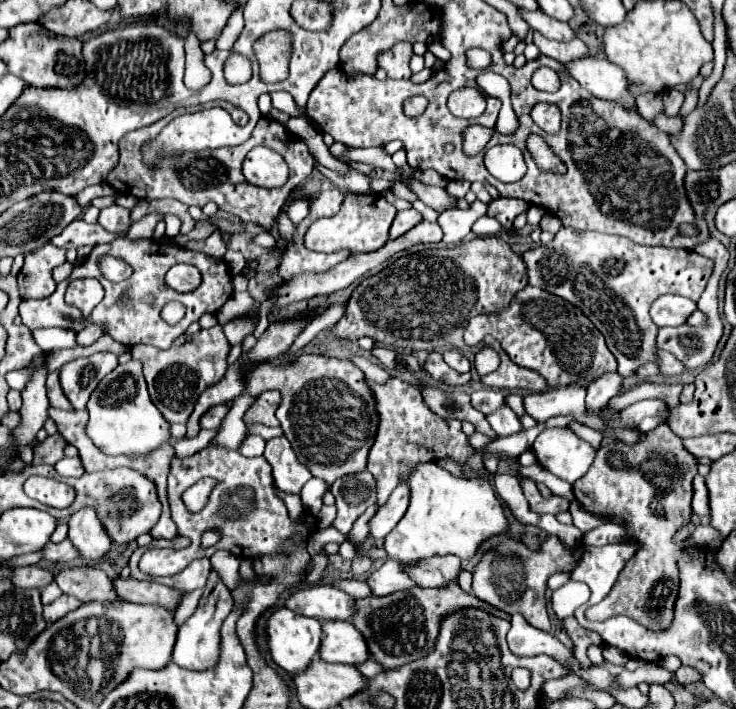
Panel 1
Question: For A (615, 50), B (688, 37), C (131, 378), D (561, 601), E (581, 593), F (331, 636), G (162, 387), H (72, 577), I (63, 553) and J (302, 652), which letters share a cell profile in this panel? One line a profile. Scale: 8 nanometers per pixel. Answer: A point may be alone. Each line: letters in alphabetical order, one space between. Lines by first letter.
A B
C
D E
F
G
H
I
J

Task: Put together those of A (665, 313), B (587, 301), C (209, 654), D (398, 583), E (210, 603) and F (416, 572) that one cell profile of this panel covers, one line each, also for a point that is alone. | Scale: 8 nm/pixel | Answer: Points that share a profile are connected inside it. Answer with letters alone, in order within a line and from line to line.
A
B
C E
D
F

